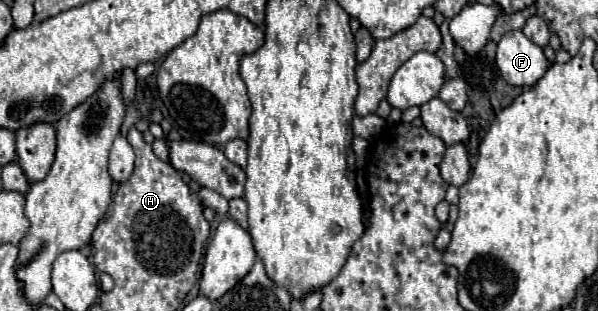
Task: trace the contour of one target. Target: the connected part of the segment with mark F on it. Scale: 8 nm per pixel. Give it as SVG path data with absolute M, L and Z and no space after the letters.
M508 31L498 43L496 65L510 85L532 87L548 69L548 59L522 31Z

